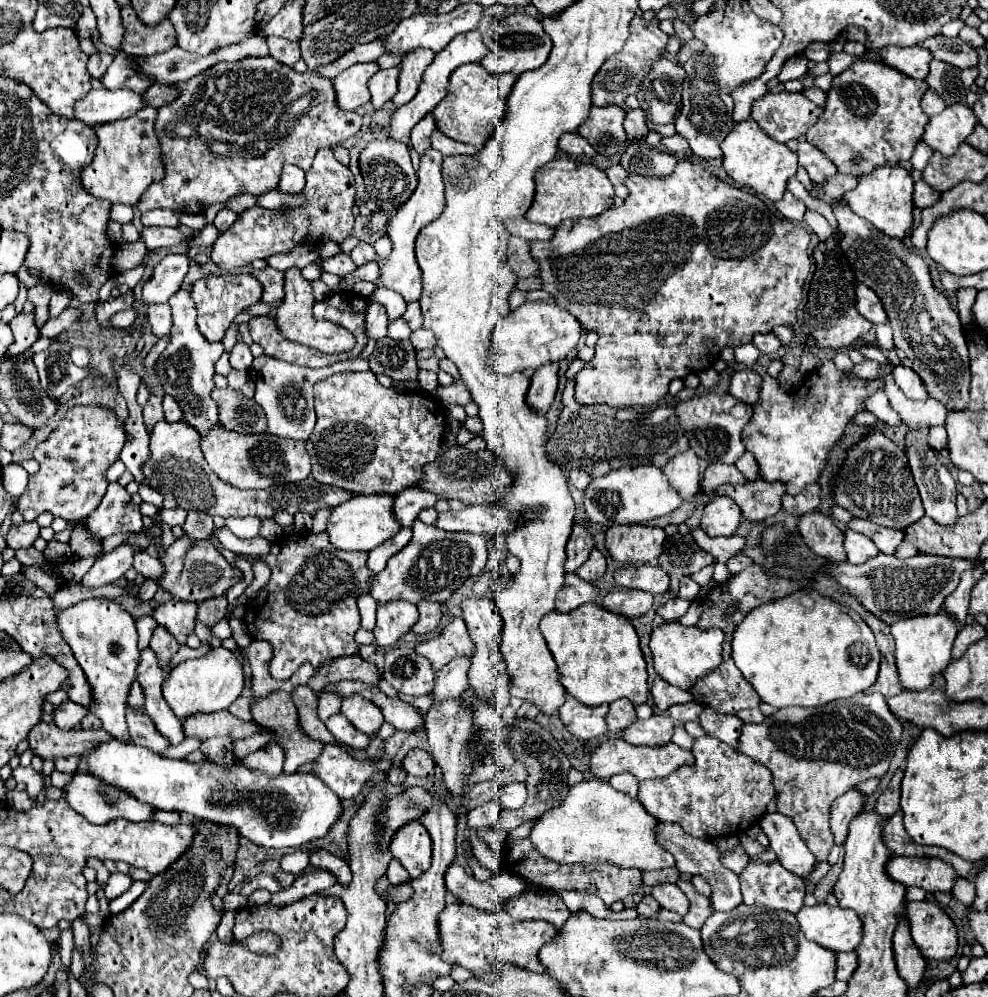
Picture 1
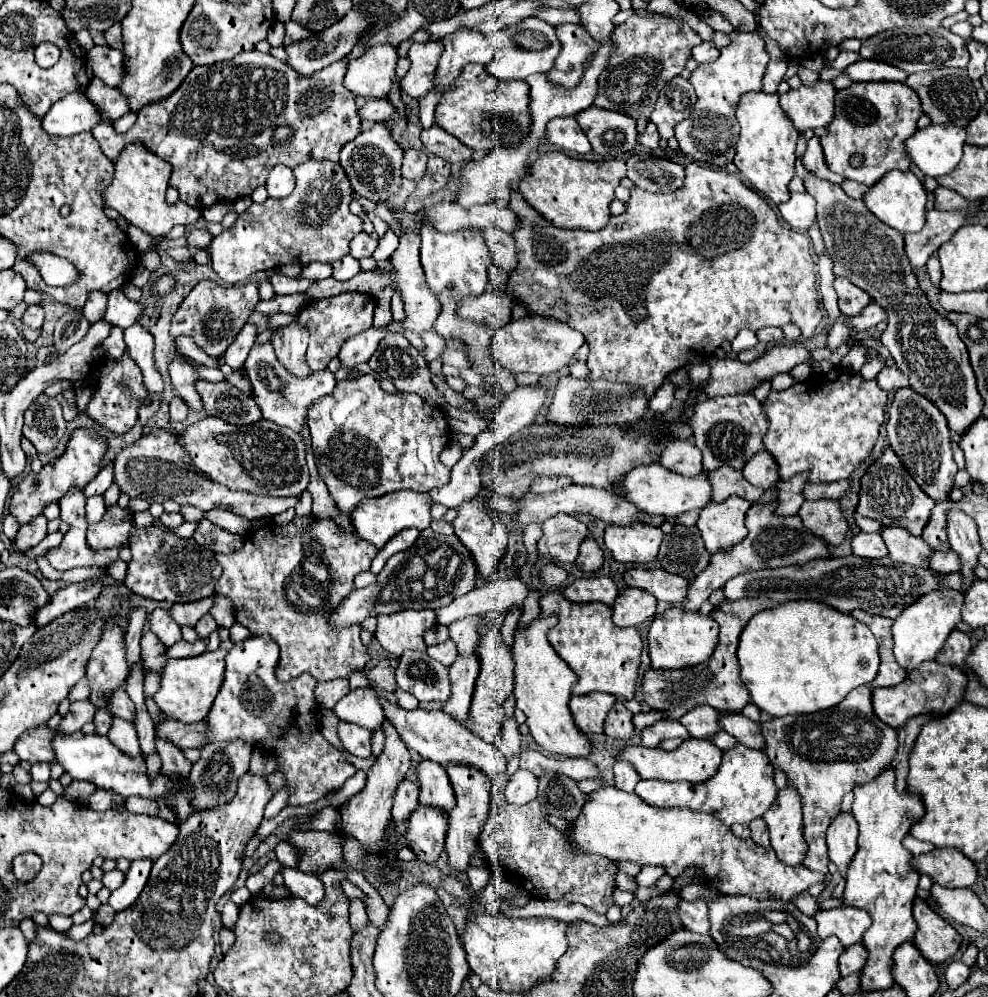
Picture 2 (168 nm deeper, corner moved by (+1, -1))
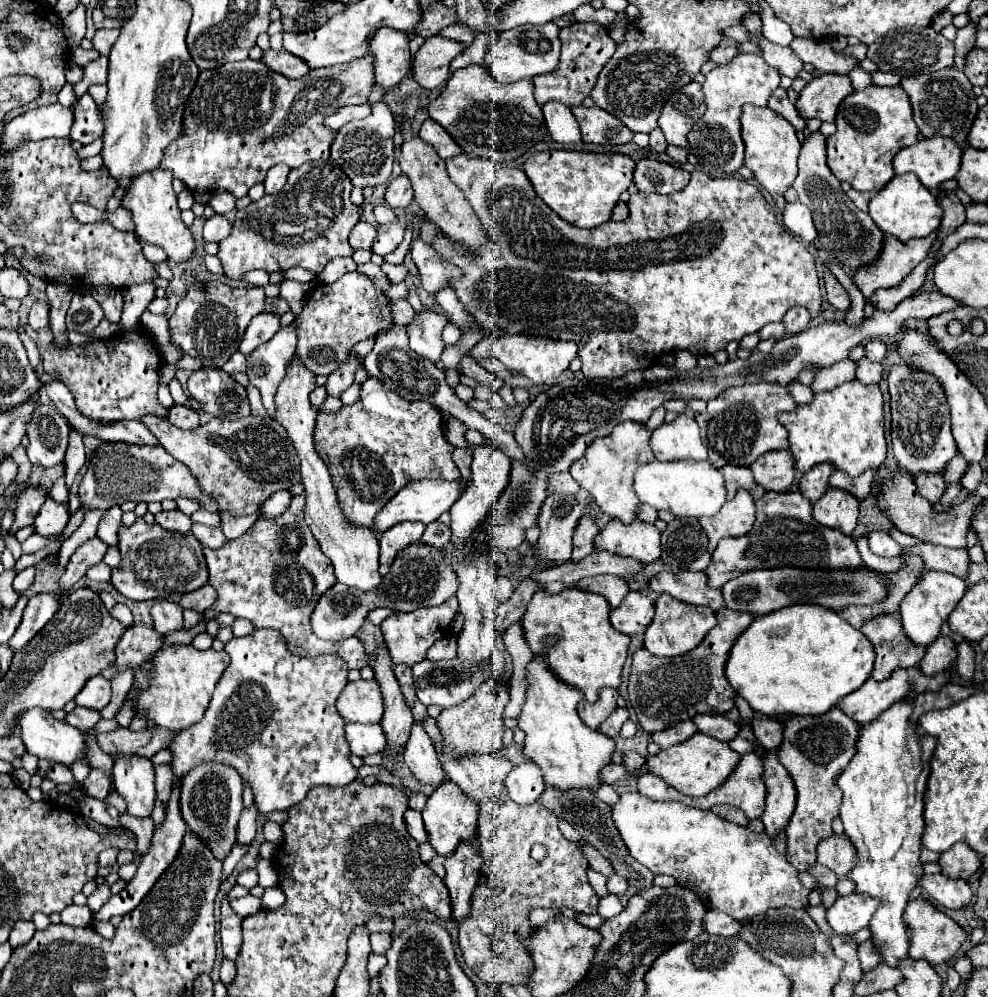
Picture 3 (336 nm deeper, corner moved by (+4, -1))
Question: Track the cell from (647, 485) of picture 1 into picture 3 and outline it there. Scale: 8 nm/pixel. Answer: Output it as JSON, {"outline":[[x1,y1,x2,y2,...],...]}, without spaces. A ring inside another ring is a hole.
{"outline":[[654,460,654,462,648,462,636,470,634,488,636,488,640,502,650,504,654,510,668,510,674,516,694,516,694,518,714,516,726,504,724,478,722,478,720,470,716,466,712,466,708,460,702,460,702,462,694,462,694,460,676,460,676,462]]}

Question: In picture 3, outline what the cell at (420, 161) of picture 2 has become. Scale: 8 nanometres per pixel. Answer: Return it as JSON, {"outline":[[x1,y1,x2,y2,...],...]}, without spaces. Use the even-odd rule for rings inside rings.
{"outline":[[404,174,398,176,396,180,392,180,386,188,386,194,384,194,386,204,394,210,404,210,412,202,412,198,414,198,414,194,412,194,410,180]]}

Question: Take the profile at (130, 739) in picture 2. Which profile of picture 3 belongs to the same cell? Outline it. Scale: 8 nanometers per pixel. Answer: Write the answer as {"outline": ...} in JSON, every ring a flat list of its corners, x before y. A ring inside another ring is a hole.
{"outline":[[114,758,114,786,126,800,126,812,134,818,150,818,156,802,154,766,148,758]]}

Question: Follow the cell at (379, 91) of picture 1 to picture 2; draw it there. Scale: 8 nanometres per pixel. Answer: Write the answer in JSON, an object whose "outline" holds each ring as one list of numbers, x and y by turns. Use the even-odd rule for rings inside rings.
{"outline":[[387,96,371,98,371,100,367,100,367,104,363,108,359,108,359,116,365,120,389,120,393,116,393,112,395,112,395,108,387,100]]}

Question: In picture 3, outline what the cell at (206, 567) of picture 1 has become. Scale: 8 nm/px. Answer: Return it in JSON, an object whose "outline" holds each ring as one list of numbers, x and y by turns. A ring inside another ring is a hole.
{"outline":[[136,518,132,526,120,526,118,548,122,562,112,570,112,586,130,600,158,600,172,594,182,596,198,590,208,582,208,568,200,542,188,534,176,534,160,528,158,524,146,524,144,518]]}

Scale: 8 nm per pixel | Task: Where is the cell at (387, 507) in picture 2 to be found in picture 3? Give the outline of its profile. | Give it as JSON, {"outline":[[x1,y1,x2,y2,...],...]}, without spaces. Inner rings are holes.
{"outline":[[440,478,438,480,410,482,376,516,376,530,384,532,384,530,388,530,388,528,392,528,394,524,400,524,400,522,424,522,424,524,430,524,430,522,438,520,442,512,448,512,452,508,452,504,464,494,464,490,466,490,466,482,462,478,456,478,452,482,450,480,440,480]]}

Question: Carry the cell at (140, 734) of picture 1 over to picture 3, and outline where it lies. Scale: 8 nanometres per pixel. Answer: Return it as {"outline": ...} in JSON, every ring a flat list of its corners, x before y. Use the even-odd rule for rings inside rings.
{"outline":[[94,676,92,680,88,680,74,698,76,706,102,710,110,700,110,684,108,682,110,680,106,680,104,676]]}

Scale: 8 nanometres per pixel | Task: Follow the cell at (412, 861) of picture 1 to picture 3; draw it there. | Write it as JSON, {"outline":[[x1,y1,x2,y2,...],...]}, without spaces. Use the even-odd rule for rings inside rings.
{"outline":[[444,782,444,786,436,788,422,812,426,832,430,836,430,844,440,856,450,856,464,840,470,840,476,836,476,824,478,824,478,802,470,798,464,790,460,790,454,782]]}

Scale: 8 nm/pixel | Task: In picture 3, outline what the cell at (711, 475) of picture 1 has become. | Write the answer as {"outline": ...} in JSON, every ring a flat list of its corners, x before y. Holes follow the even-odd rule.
{"outline":[[728,464,728,466,720,468,720,470,722,470,722,476,724,476,724,480,726,480,728,498,734,498,734,494,736,494,740,488,750,490,756,500,758,500,760,496,764,496,766,490,756,484,754,474,752,474,752,470,750,470,748,466,732,466,732,464]]}

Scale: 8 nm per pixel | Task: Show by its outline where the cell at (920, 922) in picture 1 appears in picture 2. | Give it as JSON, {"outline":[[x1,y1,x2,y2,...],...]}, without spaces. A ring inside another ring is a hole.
{"outline":[[915,898,913,916,917,920,917,932,913,944,929,962,933,964,945,962,959,950,961,944,959,932,953,926,949,926,939,914,935,914,927,906,927,902]]}

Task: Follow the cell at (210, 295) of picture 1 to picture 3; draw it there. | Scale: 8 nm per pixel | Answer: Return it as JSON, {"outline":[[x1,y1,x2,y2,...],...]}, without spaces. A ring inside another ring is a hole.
{"outline":[[218,280,196,284,180,300,174,314,170,316,174,342,192,358,200,360,202,366,222,368,222,364,238,350,244,330,250,320,264,310,264,290,262,288,234,288]]}

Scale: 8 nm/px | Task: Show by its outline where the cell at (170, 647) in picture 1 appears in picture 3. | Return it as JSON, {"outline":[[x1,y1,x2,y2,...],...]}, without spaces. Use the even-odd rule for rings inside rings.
{"outline":[[156,600,150,614,154,618,154,628,158,632,170,634,170,632,176,632,176,630,184,628,184,624,182,624,182,608,176,602]]}

